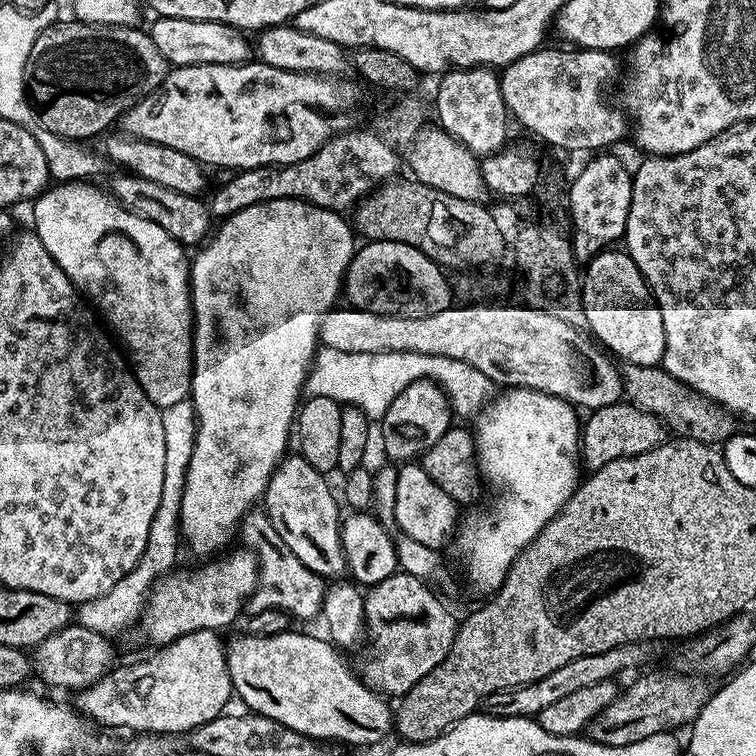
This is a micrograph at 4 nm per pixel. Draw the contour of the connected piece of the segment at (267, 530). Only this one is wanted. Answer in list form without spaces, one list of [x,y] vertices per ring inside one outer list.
[[[253,510],[244,517],[239,529],[239,535],[244,535],[247,551],[256,558],[258,575],[256,586],[246,597],[246,612],[248,616],[262,614],[262,610],[274,610],[287,612],[289,617],[300,620],[317,619],[320,616],[320,607],[324,601],[326,587],[325,577],[311,572],[298,557],[294,550],[282,542],[278,530],[270,522],[267,512]]]

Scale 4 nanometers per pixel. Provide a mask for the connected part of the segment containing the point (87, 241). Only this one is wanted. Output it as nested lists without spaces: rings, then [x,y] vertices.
[[[60,182],[49,187],[34,200],[34,231],[38,238],[42,238],[46,250],[50,250],[50,258],[62,266],[76,291],[91,301],[122,348],[124,343],[127,363],[146,398],[163,410],[174,406],[174,402],[189,399],[192,391],[192,288],[188,284],[190,256],[184,253],[187,252],[185,245],[173,242],[154,222],[141,220],[138,214],[117,204],[105,189],[103,192],[96,186],[92,182]]]

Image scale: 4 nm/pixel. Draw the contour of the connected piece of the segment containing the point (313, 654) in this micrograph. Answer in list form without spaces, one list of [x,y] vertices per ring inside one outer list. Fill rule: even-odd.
[[[289,630],[269,636],[241,634],[226,648],[232,691],[245,704],[245,709],[272,718],[283,726],[319,742],[341,740],[344,744],[376,744],[394,728],[394,708],[375,688],[368,687],[359,675],[343,660],[341,649],[331,640],[307,636]]]

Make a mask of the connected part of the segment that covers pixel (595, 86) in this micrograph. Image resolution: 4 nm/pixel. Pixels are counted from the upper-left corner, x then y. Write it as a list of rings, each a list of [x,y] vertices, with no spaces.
[[[548,47],[536,48],[499,73],[502,98],[511,119],[565,153],[586,150],[592,154],[620,144],[630,124],[625,113],[615,103],[612,105],[607,96],[612,79],[614,84],[618,76],[617,57],[589,48]]]

